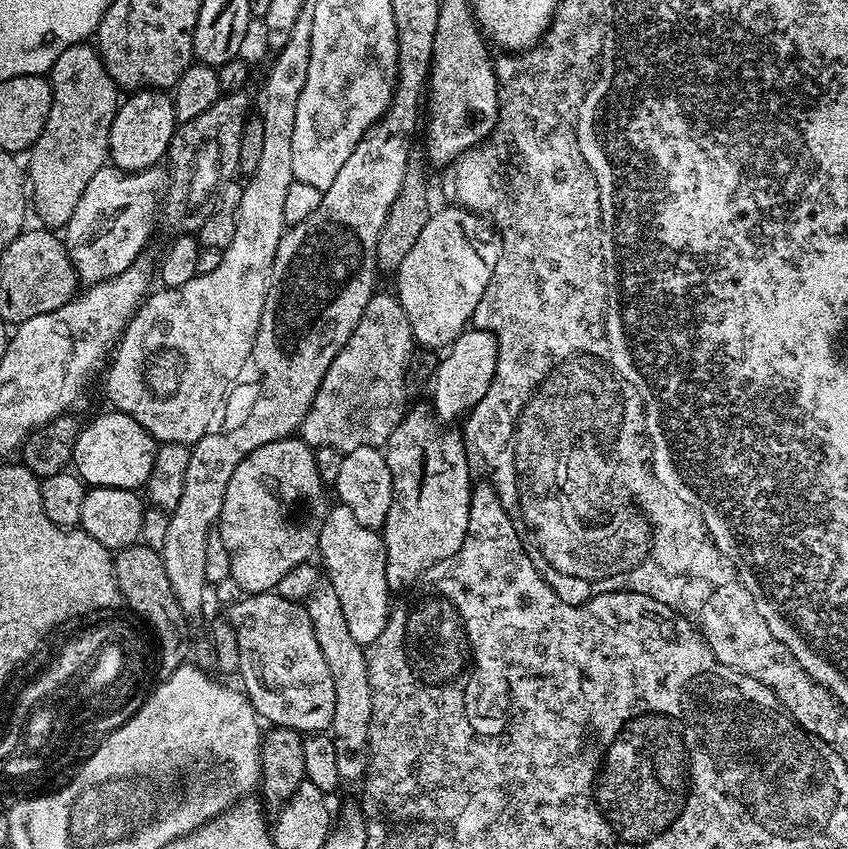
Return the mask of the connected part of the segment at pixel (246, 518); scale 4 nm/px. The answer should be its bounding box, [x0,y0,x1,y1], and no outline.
[218,438,328,593]

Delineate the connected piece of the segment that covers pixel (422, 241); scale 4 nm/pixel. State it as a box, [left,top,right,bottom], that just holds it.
[394,207,500,350]

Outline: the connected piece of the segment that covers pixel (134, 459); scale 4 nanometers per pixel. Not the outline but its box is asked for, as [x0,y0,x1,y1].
[72,411,157,489]

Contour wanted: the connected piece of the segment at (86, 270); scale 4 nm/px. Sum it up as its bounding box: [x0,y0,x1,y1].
[62,166,168,286]

